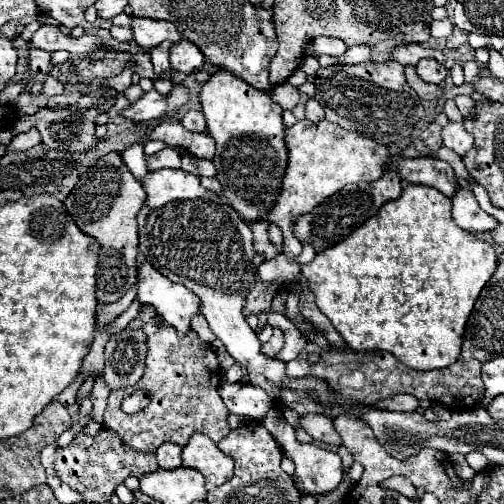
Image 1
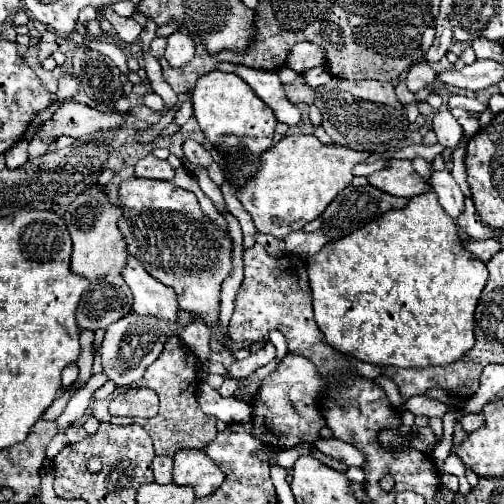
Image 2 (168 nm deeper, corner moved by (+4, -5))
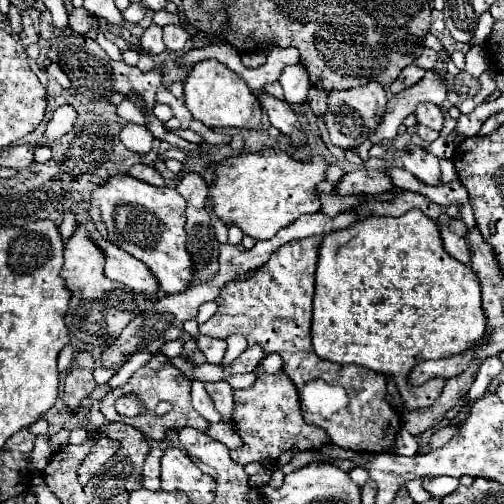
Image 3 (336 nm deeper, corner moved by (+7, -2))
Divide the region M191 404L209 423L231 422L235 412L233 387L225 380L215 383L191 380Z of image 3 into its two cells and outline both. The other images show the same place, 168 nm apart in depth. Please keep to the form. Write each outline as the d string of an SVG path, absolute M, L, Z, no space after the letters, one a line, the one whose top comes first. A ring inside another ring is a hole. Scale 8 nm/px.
M191 380L191 404L209 423L221 420L219 411L216 410L210 394L206 391L205 383L200 380Z
M216 381L205 383L206 391L210 394L212 402L221 415L222 422L231 422L235 412L235 401L233 399L233 387L228 381Z

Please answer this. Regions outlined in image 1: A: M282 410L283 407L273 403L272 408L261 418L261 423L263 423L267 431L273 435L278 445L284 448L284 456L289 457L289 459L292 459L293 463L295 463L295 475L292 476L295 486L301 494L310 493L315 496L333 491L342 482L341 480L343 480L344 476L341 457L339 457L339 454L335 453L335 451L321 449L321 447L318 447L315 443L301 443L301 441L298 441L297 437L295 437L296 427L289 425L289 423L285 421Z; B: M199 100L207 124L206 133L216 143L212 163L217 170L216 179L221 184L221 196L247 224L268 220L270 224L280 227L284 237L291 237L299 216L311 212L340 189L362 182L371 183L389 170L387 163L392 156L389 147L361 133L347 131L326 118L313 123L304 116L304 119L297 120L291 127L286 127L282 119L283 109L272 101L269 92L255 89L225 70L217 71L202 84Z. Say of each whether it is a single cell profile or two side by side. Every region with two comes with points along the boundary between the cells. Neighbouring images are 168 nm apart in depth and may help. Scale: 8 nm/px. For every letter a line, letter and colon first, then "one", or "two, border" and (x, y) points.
A: one
B: two, border (286, 127), (283, 141), (287, 150), (287, 164), (278, 197), (266, 219)

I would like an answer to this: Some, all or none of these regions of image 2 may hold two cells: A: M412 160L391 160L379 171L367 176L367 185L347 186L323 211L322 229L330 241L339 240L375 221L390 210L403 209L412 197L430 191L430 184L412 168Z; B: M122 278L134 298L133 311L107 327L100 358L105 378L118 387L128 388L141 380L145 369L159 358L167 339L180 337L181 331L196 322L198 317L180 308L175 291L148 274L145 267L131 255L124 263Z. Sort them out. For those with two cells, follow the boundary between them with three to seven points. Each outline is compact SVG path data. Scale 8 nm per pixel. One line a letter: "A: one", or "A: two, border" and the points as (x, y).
A: two, border (367, 183), (387, 193), (404, 196), (409, 199)
B: two, border (179, 307), (174, 320), (164, 320), (154, 314), (132, 313)

